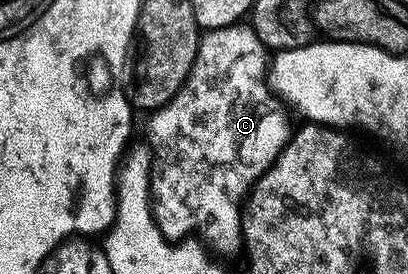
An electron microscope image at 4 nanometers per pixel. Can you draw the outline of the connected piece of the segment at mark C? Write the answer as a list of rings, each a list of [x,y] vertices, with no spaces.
[[[240,22],[230,24],[224,28],[212,28],[202,33],[199,41],[199,54],[193,62],[191,73],[187,76],[187,81],[183,84],[183,89],[170,102],[161,108],[154,109],[150,113],[151,125],[147,128],[148,134],[151,135],[149,148],[153,153],[154,159],[157,161],[157,167],[154,169],[151,182],[153,211],[159,229],[163,231],[164,236],[168,240],[178,242],[190,237],[192,234],[198,234],[212,249],[215,247],[217,251],[224,252],[227,256],[231,256],[234,252],[238,253],[240,251],[241,205],[246,200],[247,193],[250,192],[252,184],[261,178],[261,174],[265,174],[265,170],[269,170],[271,163],[279,157],[281,150],[287,145],[288,140],[293,135],[292,125],[287,125],[286,111],[288,112],[288,109],[285,107],[283,101],[274,95],[272,89],[269,87],[269,49],[266,44],[261,42],[261,38],[257,38],[254,28],[248,26],[246,23]]]

